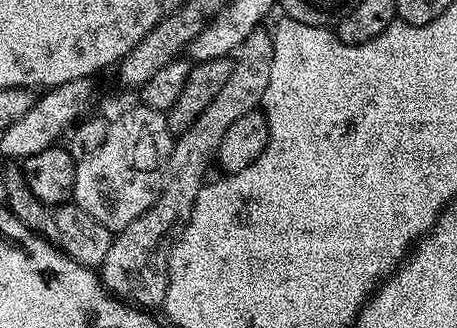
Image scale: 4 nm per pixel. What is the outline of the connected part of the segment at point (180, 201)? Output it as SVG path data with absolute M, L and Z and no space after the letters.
M257 27L246 35L236 50L232 73L226 79L218 95L198 115L185 133L173 140L168 156L168 168L158 199L130 227L119 230L106 251L106 259L99 266L101 282L111 296L137 309L156 311L163 306L168 286L168 255L174 238L184 228L194 211L194 199L206 183L208 168L213 168L216 152L222 139L242 115L257 112L263 106L266 86L270 83L270 67L274 64L272 34L264 27Z

